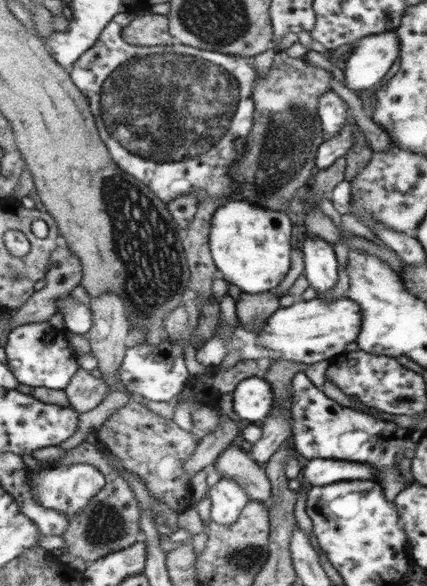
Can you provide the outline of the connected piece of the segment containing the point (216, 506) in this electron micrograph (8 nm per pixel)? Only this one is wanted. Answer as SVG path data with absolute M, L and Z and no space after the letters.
M221 478L210 487L211 522L221 526L234 524L250 502L247 491L234 478Z

